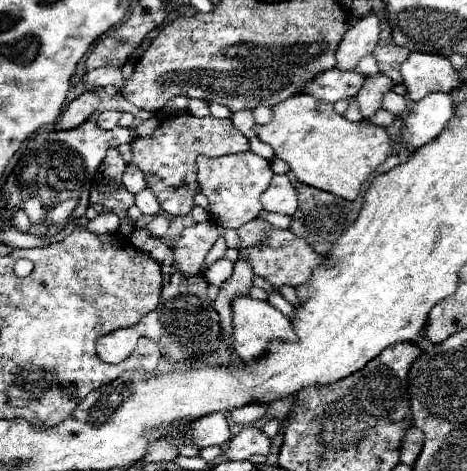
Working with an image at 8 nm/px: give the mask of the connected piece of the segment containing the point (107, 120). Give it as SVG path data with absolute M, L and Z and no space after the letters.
M103 111L103 113L99 113L99 117L95 119L95 123L97 123L97 127L101 127L101 129L111 129L111 127L117 125L119 115L121 115L121 113L117 113L117 111Z

